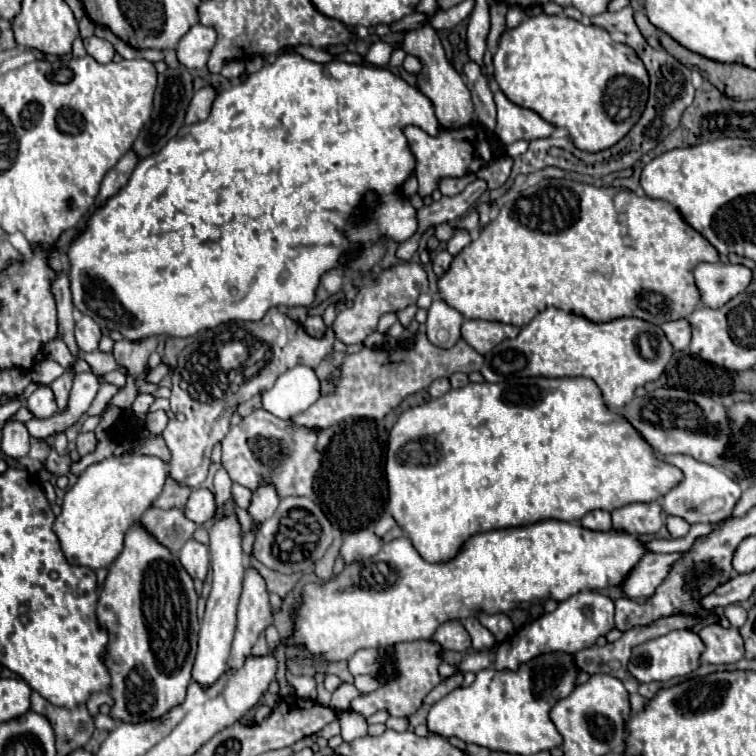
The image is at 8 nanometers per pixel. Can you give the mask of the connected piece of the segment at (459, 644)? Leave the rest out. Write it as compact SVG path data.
M461 622L441 624L441 628L437 628L437 632L429 638L429 642L439 644L441 650L449 652L467 652L471 648L471 638Z

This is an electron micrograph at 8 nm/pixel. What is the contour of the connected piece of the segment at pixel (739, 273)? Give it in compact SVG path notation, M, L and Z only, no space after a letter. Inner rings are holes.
M701 262L695 268L695 282L701 300L709 308L721 308L751 284L751 270L739 264Z

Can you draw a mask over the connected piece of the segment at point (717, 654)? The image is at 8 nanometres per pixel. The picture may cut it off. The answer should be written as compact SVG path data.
M709 624L701 628L699 638L705 644L701 662L709 664L729 664L743 658L743 640L737 628L723 628L721 624Z

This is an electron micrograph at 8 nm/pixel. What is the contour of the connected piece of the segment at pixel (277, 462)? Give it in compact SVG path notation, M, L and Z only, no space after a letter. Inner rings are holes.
M255 410L245 416L221 442L221 466L229 472L231 480L253 490L257 484L271 480L279 496L313 496L313 478L319 470L321 454L315 452L317 432L297 428L265 410Z

